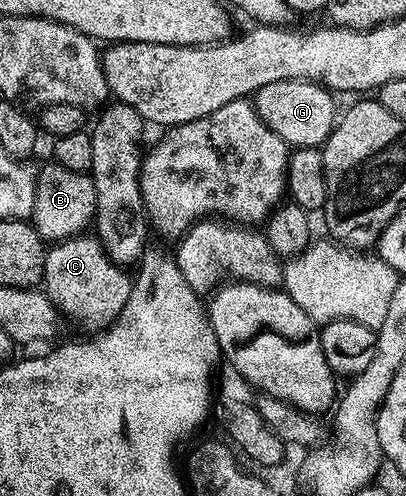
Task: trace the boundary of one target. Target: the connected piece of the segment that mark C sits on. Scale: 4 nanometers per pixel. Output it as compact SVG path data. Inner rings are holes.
M79 234L66 240L57 241L46 252L42 288L43 291L48 293L52 303L67 319L69 316L70 319L77 320L84 328L104 330L120 315L132 293L133 277L131 275L127 276L124 272L127 271L109 258L107 251L95 235Z

